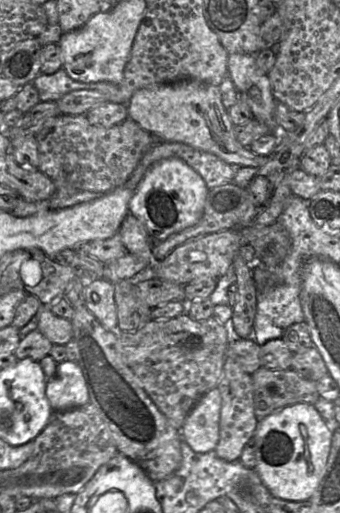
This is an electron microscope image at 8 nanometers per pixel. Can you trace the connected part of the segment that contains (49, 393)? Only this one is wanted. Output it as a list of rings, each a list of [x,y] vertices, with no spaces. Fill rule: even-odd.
[[[77,362],[57,364],[55,375],[47,380],[46,397],[53,411],[78,408],[89,403],[89,391]]]

